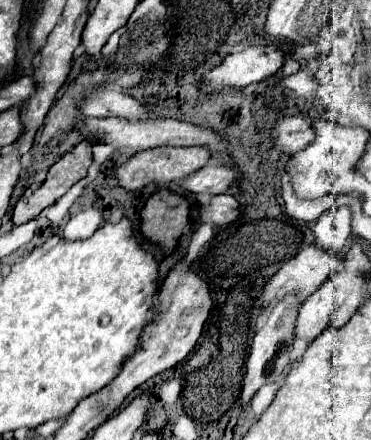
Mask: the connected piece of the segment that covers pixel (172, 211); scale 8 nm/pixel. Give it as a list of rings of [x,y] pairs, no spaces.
[[[158,189],[146,201],[140,217],[140,231],[158,243],[164,253],[170,253],[182,235],[182,227],[190,219],[190,201],[182,193]]]

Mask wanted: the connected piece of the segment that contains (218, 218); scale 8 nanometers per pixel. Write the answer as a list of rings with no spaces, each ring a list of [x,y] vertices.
[[[216,195],[212,197],[210,205],[204,205],[200,209],[200,221],[202,223],[216,223],[216,225],[228,225],[236,221],[240,215],[240,203],[234,195]]]

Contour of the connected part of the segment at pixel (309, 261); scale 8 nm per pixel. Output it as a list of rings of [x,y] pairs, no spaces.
[[[308,245],[296,257],[284,263],[280,271],[266,283],[262,293],[262,307],[268,307],[274,299],[288,293],[302,293],[308,297],[320,283],[338,269],[336,255],[328,253],[320,245]]]

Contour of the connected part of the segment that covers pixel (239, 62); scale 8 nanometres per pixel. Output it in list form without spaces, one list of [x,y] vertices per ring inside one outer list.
[[[254,45],[228,55],[218,67],[204,75],[202,91],[214,93],[220,87],[246,87],[272,77],[284,65],[286,53],[276,45]]]

